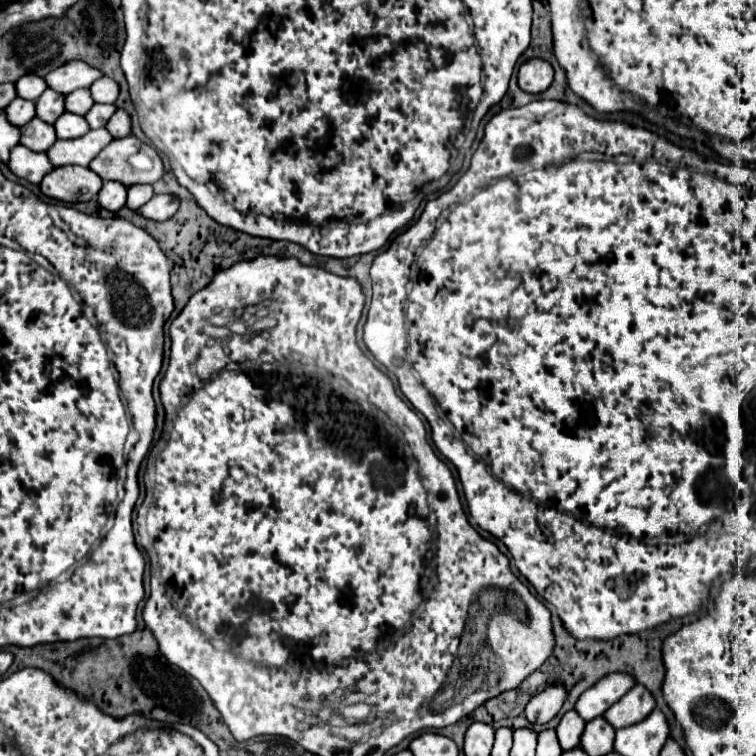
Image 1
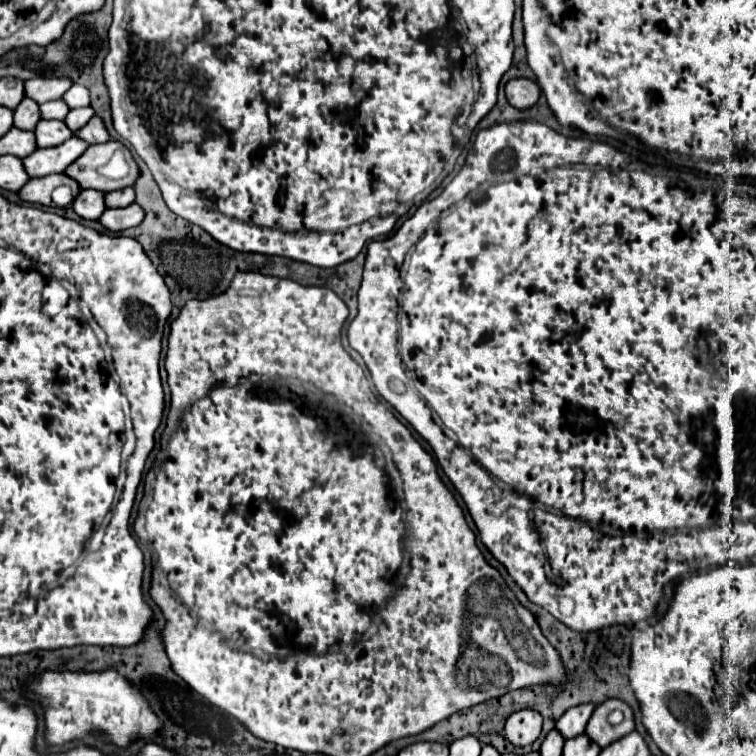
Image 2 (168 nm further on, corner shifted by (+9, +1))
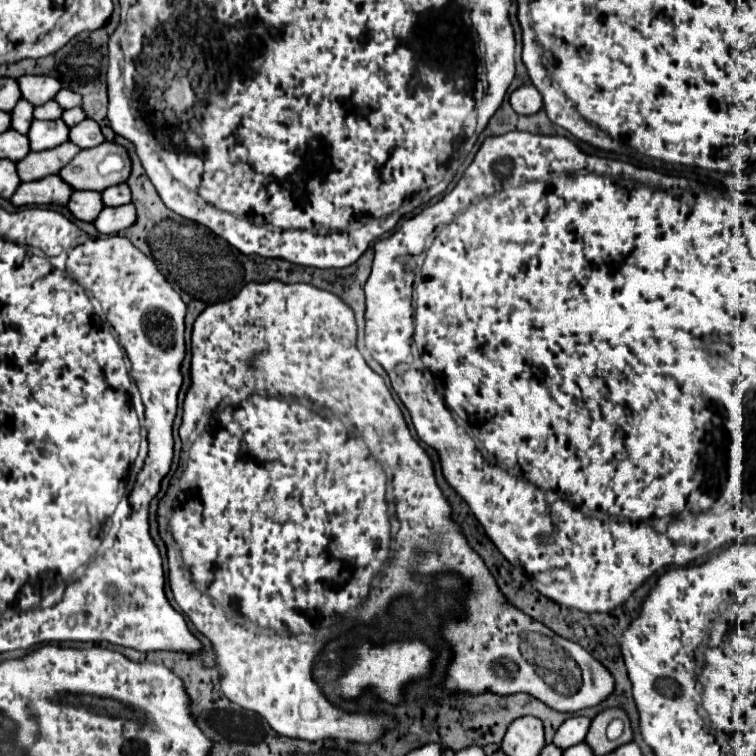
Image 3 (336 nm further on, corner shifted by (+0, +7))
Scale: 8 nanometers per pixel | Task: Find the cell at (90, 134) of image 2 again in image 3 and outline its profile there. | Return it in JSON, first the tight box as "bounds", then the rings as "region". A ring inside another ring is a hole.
{"bounds":[70,118,104,148],"region":[[[86,118],[80,124],[70,128],[70,140],[74,144],[80,144],[80,148],[92,148],[92,146],[98,146],[104,142],[104,134],[96,120]]]}

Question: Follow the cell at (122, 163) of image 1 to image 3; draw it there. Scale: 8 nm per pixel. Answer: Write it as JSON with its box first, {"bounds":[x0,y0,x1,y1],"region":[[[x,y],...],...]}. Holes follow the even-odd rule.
{"bounds":[60,142,132,192],"region":[[[102,142],[100,146],[80,150],[80,156],[60,172],[62,180],[74,190],[102,192],[108,186],[122,184],[132,172],[128,150],[116,142]]]}

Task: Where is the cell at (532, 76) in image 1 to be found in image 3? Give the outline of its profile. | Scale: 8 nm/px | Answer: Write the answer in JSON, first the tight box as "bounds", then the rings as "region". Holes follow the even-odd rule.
{"bounds":[510,84,542,114],"region":[[[524,84],[512,92],[510,104],[518,114],[536,114],[542,108],[542,96],[532,84]]]}

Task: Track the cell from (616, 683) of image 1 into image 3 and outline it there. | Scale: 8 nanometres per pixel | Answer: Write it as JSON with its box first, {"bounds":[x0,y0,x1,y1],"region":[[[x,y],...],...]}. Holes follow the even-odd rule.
{"bounds":[554,716,592,750],"region":[[[572,716],[572,718],[568,718],[568,720],[558,728],[558,732],[556,732],[556,736],[554,736],[554,744],[560,746],[562,750],[566,750],[566,748],[570,748],[570,746],[582,742],[582,740],[586,738],[586,732],[588,732],[588,728],[590,728],[590,722],[592,722],[592,720],[590,720],[588,716]]]}

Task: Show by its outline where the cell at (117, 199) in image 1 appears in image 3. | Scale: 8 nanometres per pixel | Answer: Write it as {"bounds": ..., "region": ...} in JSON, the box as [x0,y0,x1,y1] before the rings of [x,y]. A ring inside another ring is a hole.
{"bounds":[68,190,104,222],"region":[[[76,190],[76,192],[70,196],[68,208],[70,208],[70,212],[72,212],[78,220],[94,222],[94,220],[98,218],[98,214],[102,212],[102,208],[104,208],[102,192]]]}

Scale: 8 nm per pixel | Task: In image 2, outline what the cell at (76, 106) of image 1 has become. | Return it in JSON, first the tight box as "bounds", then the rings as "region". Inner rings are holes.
{"bounds":[39,100,69,120],"region":[[[51,100],[47,104],[41,104],[39,110],[41,110],[43,120],[65,120],[69,112],[69,108],[61,100]]]}

